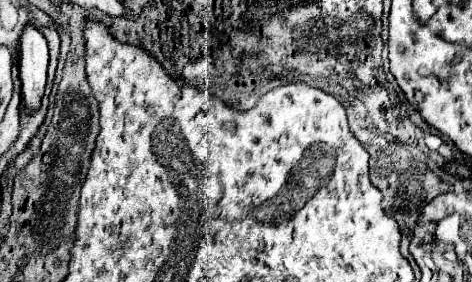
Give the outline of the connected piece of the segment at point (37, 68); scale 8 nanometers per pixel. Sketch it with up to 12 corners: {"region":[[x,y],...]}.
{"region":[[34,23],[20,35],[22,103],[36,113],[46,87],[48,47]]}

